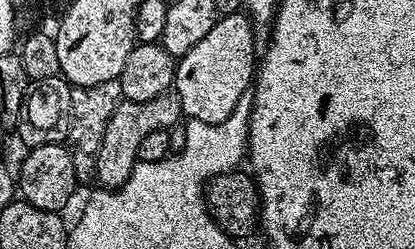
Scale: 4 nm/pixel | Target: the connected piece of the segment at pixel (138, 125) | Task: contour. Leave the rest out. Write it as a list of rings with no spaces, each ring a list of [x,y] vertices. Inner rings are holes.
[[[165,94],[150,102],[124,100],[114,110],[110,122],[106,122],[106,134],[102,134],[102,146],[96,159],[95,183],[100,183],[97,185],[108,190],[122,187],[126,178],[130,178],[132,167],[138,163],[136,159],[138,146],[146,139],[146,134],[163,128],[175,129],[175,124],[179,125],[181,120],[179,98],[175,94]]]

